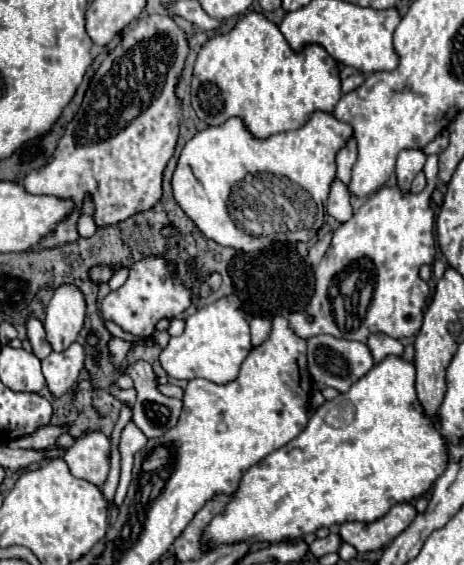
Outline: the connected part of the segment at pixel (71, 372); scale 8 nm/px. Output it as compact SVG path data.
M74 342L66 352L50 352L42 360L42 374L54 396L62 396L76 382L84 368L86 350L80 342Z

